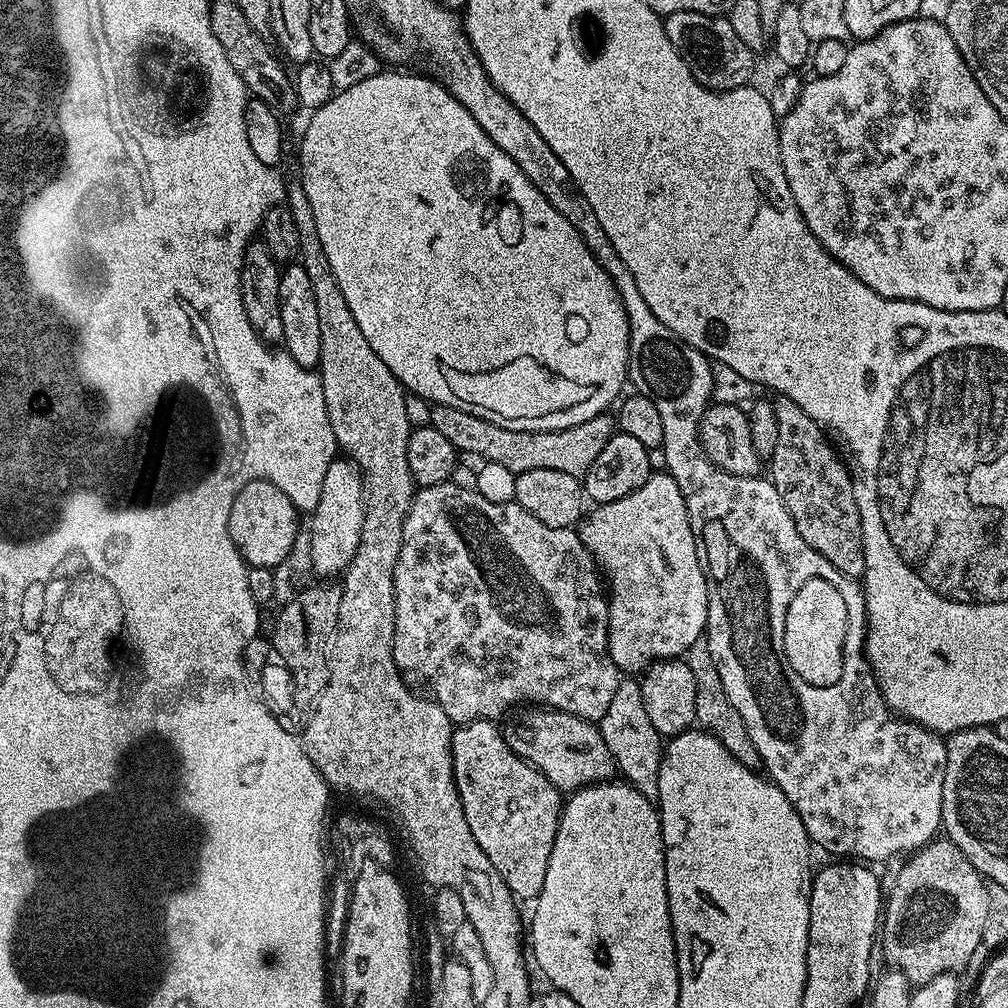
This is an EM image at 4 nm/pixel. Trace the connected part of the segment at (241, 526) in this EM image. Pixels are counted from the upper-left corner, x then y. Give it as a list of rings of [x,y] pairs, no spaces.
[[[255,480],[250,482],[234,498],[234,506],[230,510],[230,538],[234,546],[240,551],[244,563],[254,568],[274,569],[286,554],[290,554],[290,546],[294,546],[296,537],[301,535],[300,520],[296,517],[297,501],[284,493],[283,488],[271,484],[269,480]]]

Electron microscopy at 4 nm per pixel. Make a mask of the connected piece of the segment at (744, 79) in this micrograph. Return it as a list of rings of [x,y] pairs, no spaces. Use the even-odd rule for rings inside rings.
[[[670,12],[663,17],[663,22],[670,42],[680,51],[690,74],[694,74],[699,84],[715,92],[729,92],[743,88],[751,81],[748,79],[757,57],[752,48],[734,34],[734,26],[730,26],[727,18],[697,12]]]

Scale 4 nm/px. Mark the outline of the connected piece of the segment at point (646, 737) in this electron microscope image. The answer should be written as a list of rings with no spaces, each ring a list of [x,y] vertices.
[[[621,679],[618,690],[614,690],[610,707],[598,721],[598,727],[606,746],[610,746],[610,754],[614,758],[619,775],[633,788],[638,789],[646,799],[658,801],[662,737],[658,734],[658,730],[654,730],[654,722],[650,722],[650,717],[646,715],[639,679]]]

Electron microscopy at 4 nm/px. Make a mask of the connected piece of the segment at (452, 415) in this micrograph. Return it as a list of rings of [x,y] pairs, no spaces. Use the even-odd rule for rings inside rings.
[[[432,404],[432,413],[428,424],[438,434],[443,434],[461,453],[469,452],[472,456],[481,456],[484,462],[498,462],[498,466],[506,466],[511,472],[526,470],[563,470],[565,474],[574,474],[581,478],[594,466],[598,454],[606,447],[606,442],[616,435],[618,420],[615,415],[600,412],[594,418],[586,418],[586,422],[578,422],[578,426],[570,426],[562,430],[506,430],[502,426],[494,426],[494,422],[486,422],[486,418],[478,418],[474,414],[466,414],[458,410],[458,406]]]

